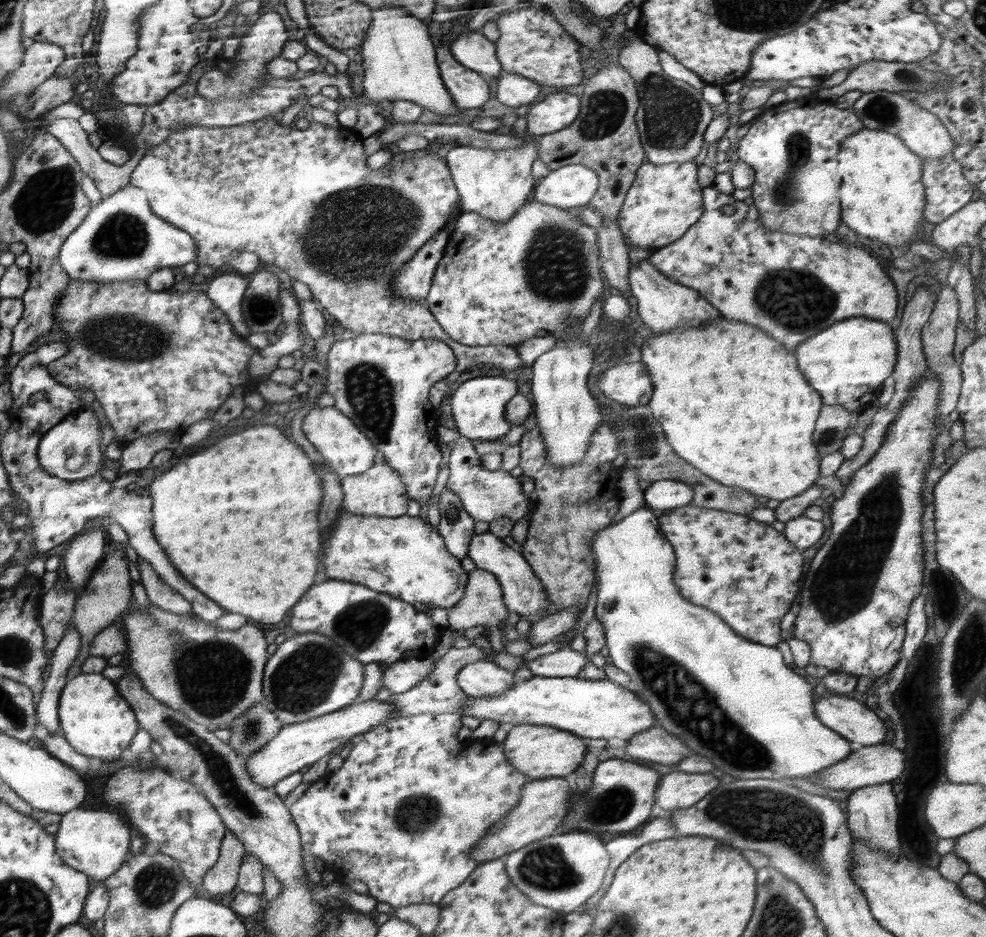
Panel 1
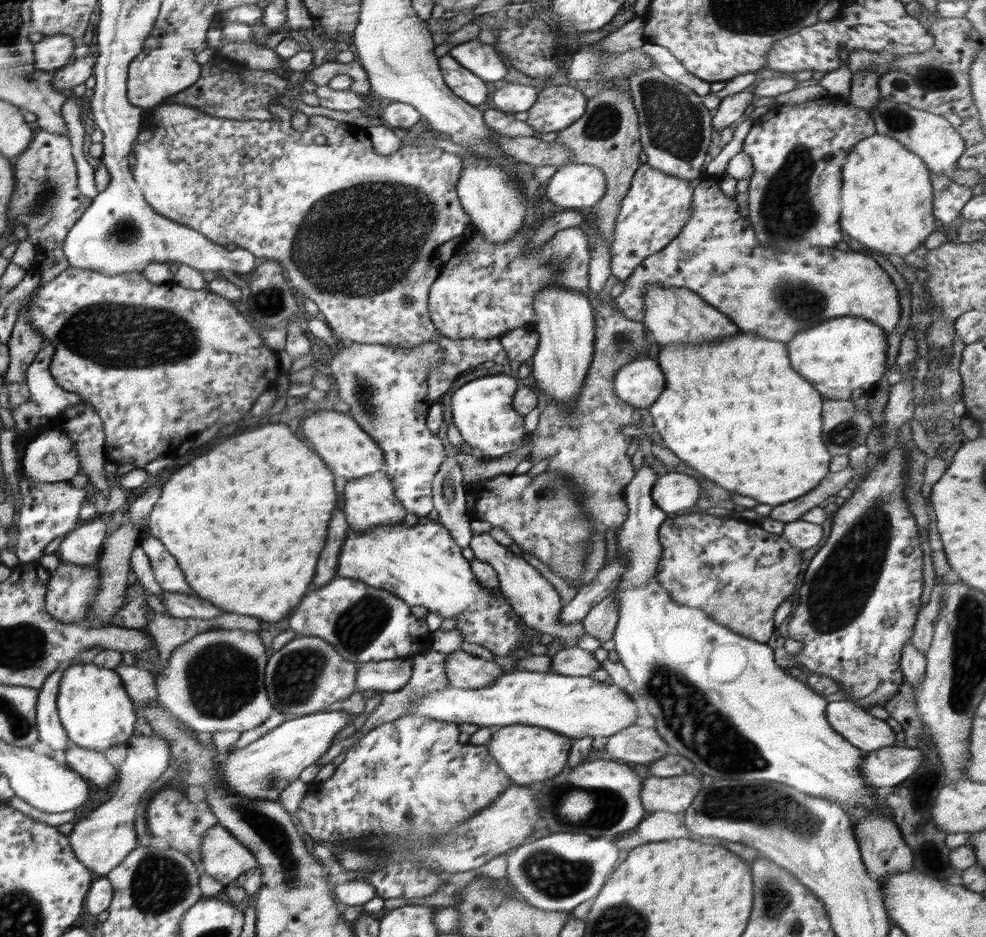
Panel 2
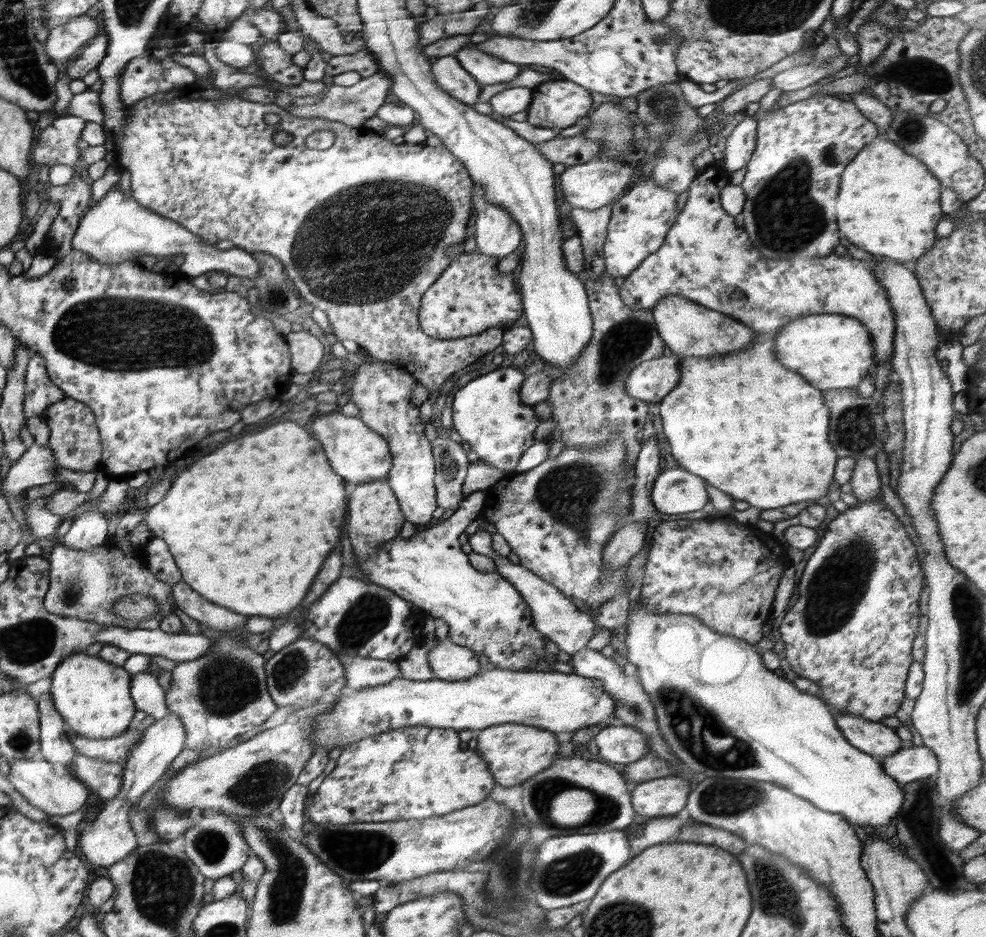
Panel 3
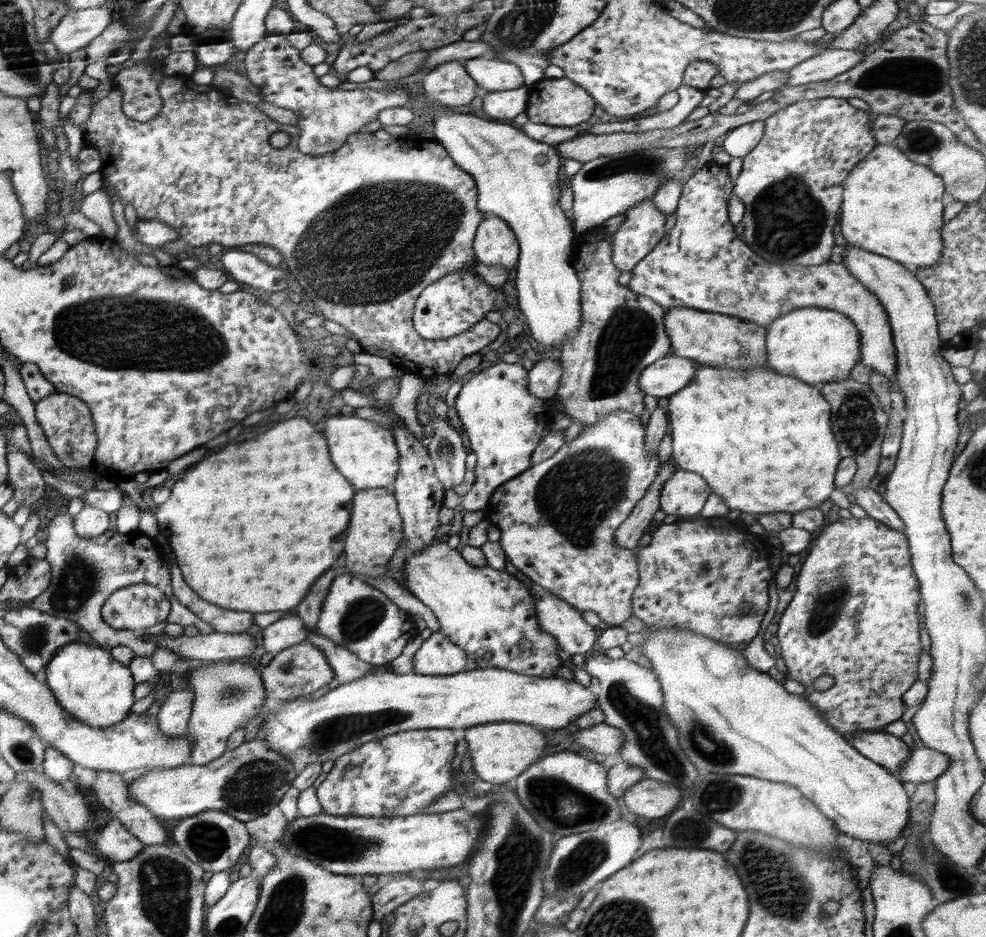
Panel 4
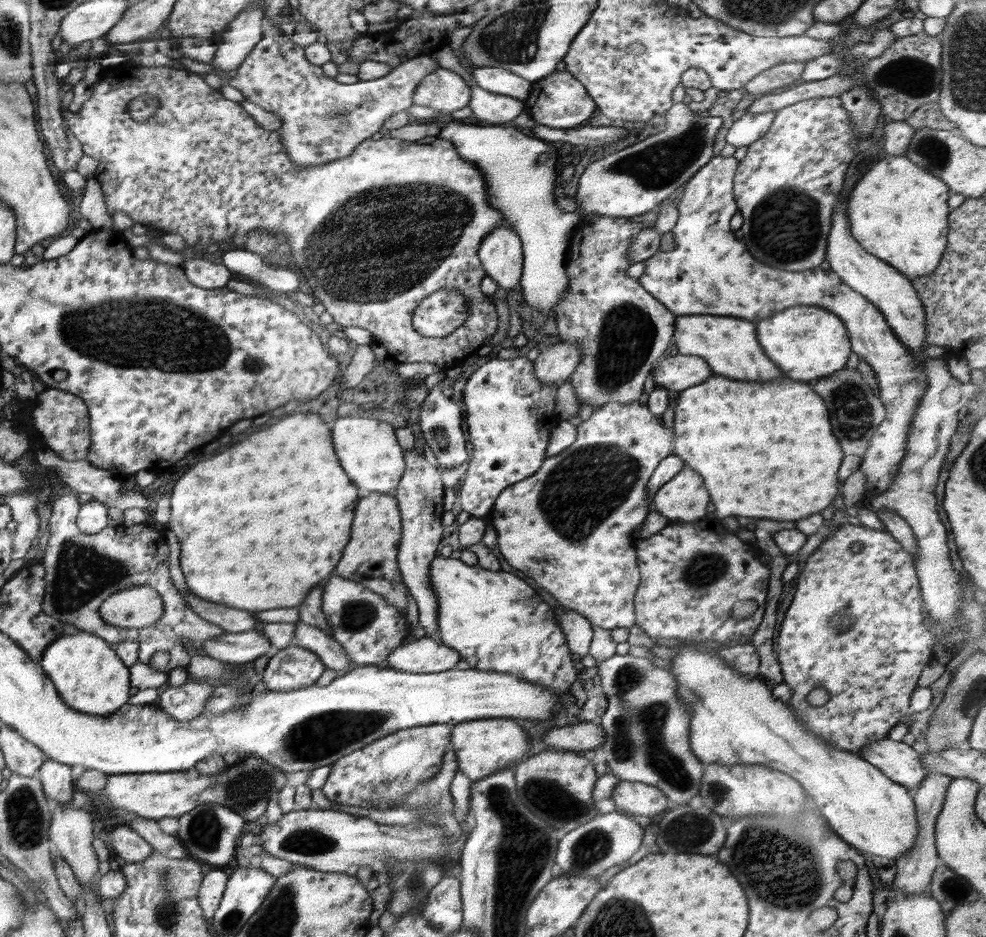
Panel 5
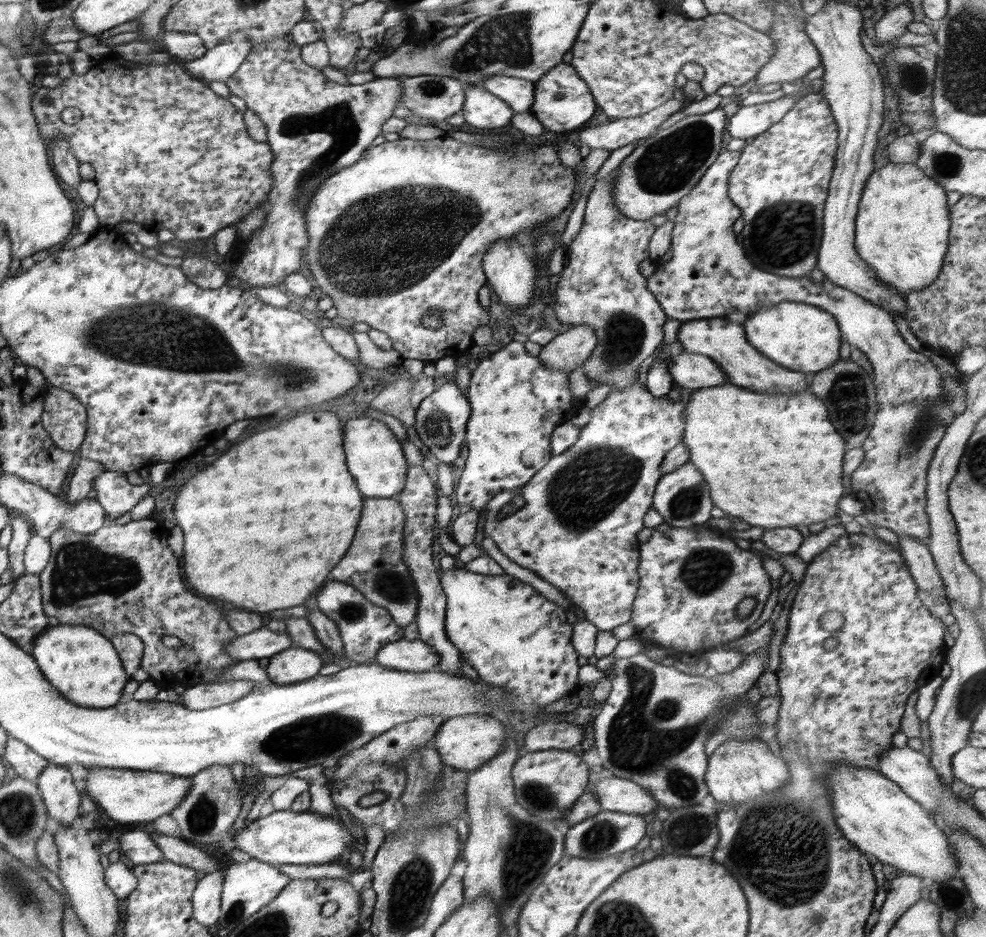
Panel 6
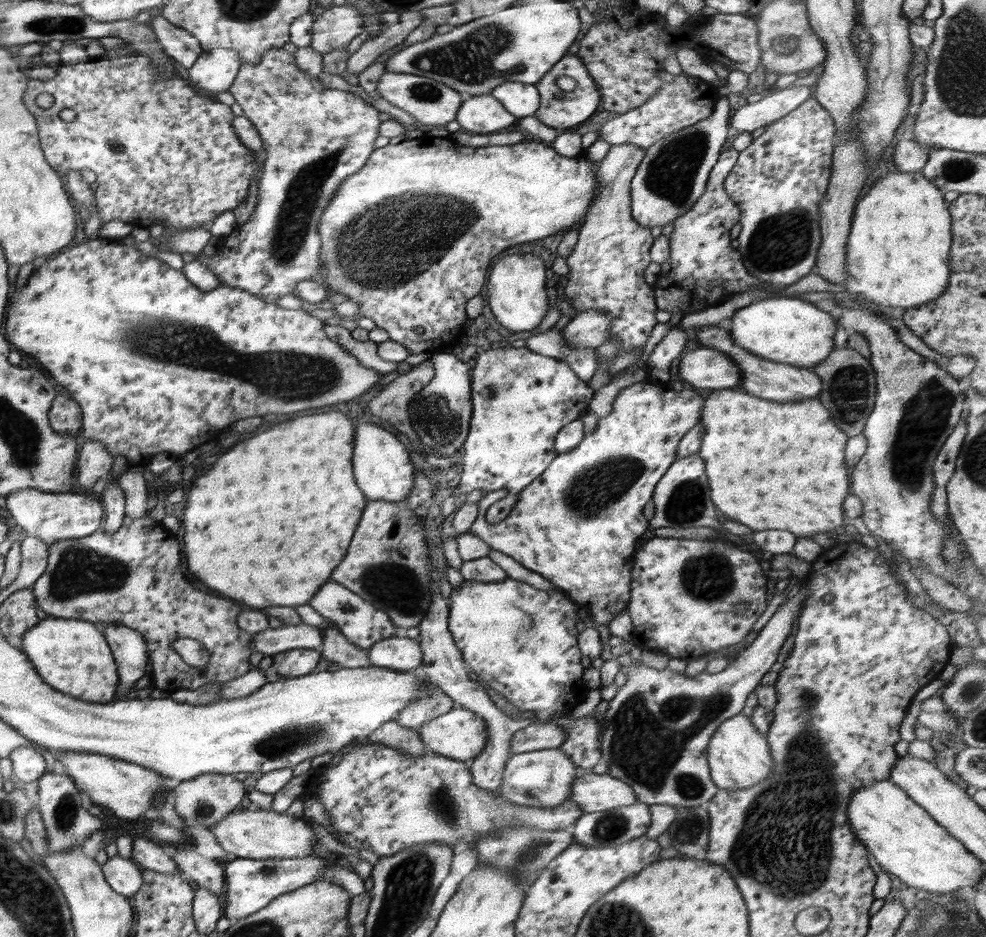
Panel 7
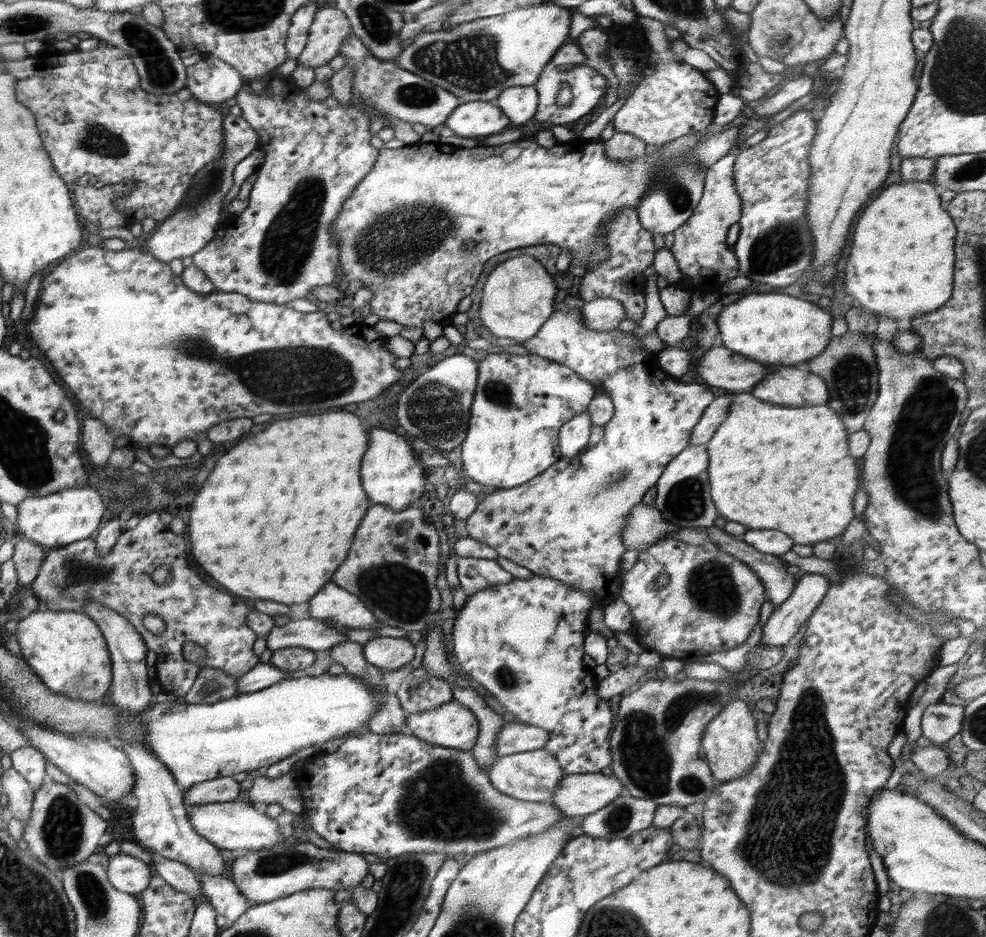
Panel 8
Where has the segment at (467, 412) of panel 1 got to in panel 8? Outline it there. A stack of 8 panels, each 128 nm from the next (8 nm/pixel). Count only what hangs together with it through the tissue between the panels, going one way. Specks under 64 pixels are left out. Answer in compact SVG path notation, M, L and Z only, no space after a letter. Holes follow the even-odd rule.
M507 352L488 353L478 364L478 378L471 406L471 422L462 450L463 475L481 485L509 489L527 484L544 472L562 456L559 430L572 417L587 410L596 389L588 380L582 380L570 367L561 362L529 354L511 355Z

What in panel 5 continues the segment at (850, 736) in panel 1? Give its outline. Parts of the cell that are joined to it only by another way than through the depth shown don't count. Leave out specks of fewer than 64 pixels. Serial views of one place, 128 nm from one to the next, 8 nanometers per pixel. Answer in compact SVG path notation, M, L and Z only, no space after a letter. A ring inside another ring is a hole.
M888 738L876 740L860 750L860 756L907 789L918 788L927 777L922 755L909 744Z

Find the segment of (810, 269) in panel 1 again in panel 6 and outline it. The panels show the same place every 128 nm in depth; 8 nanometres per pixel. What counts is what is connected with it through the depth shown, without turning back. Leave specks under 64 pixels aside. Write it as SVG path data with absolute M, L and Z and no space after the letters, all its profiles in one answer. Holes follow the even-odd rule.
M728 150L722 152L716 157L710 168L704 172L704 176L698 180L698 184L692 188L692 192L686 194L686 197L678 203L678 214L674 218L674 228L671 234L672 257L662 264L657 262L656 270L647 278L647 288L658 299L658 304L664 310L664 314L668 318L677 319L680 322L712 317L725 318L735 310L740 310L750 316L750 312L754 312L762 306L778 304L782 300L805 302L833 314L838 322L842 340L848 342L850 346L862 350L871 362L876 402L878 402L876 419L874 419L872 429L862 446L864 460L850 475L850 484L848 484L850 494L865 506L863 515L868 519L870 525L888 528L897 535L906 534L906 536L918 538L922 545L927 546L931 536L929 517L925 512L927 470L938 443L958 413L956 411L957 403L952 401L948 397L948 393L942 389L942 376L938 373L936 365L930 360L930 357L914 351L904 341L892 315L886 309L868 302L851 290L835 286L827 278L821 284L813 284L808 276L784 278L784 276L776 276L776 274L754 268L752 262L746 258L739 236L732 230L734 222L741 217L742 210L728 198L728 181L739 158L739 152L729 152Z

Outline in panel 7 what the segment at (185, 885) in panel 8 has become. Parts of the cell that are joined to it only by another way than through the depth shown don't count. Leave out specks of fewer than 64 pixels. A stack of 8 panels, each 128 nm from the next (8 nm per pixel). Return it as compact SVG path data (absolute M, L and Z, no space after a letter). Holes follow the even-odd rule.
M145 835L134 838L129 858L143 869L156 870L160 874L172 876L176 872L181 872L178 863L171 858L168 849L158 842L150 840Z

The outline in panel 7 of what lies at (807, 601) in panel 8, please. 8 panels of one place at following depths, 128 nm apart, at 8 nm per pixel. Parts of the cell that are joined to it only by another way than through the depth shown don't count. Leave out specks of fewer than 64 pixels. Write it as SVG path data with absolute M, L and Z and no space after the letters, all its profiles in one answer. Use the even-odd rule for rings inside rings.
M807 576L802 579L798 593L789 598L784 605L780 605L780 609L774 612L768 623L760 628L758 637L722 672L716 674L702 672L690 677L667 668L657 670L647 665L629 666L626 684L618 688L616 695L612 696L609 708L602 719L604 730L600 738L602 743L600 751L602 751L601 761L606 762L608 766L606 773L626 782L634 790L638 801L647 805L667 804L694 808L710 801L717 793L717 786L712 782L706 758L710 737L724 720L741 712L750 692L755 690L760 679L776 662L782 644L796 631L800 612L810 592L806 586L808 586Z

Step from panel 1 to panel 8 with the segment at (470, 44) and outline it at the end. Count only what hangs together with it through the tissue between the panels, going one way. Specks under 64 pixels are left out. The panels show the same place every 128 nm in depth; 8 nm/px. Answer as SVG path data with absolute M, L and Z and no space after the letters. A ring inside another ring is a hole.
M535 86L512 87L502 90L495 103L510 118L510 123L518 125L533 119L538 106Z

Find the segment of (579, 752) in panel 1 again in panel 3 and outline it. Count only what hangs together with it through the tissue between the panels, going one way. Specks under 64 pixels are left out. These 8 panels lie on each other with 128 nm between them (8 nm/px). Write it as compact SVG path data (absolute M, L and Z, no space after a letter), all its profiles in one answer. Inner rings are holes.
M518 723L488 726L475 733L477 746L474 749L494 776L494 782L510 787L522 784L526 779L542 772L558 756L558 740L552 732Z

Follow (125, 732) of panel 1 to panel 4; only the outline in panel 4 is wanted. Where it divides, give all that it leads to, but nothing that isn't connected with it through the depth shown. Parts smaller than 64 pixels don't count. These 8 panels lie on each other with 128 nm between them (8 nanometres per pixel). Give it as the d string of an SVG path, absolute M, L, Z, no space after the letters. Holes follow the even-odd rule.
M74 641L58 649L46 665L46 682L72 717L90 726L108 727L126 718L134 704L136 684L130 671L129 665L118 662L110 654L110 649Z

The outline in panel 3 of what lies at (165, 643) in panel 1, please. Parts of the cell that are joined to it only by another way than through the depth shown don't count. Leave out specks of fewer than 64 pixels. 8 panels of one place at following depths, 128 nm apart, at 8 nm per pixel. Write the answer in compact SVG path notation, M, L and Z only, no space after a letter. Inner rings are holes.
M222 636L212 641L212 650L196 660L178 662L171 672L170 688L165 692L165 703L169 711L180 715L180 721L186 731L186 748L198 752L201 758L214 756L229 745L234 744L236 736L260 726L276 709L265 678L265 660L263 656L240 644L234 636Z

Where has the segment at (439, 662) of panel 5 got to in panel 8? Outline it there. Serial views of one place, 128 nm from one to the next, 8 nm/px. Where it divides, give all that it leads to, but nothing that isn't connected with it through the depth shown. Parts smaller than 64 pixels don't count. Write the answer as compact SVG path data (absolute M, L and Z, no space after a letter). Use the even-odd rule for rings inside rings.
M376 637L365 644L364 658L366 662L389 672L409 663L416 651L416 646L408 638Z

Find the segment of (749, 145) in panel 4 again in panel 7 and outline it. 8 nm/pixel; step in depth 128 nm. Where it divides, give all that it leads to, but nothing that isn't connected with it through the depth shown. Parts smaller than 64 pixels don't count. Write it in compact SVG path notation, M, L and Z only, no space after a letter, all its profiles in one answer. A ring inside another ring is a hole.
M792 86L767 95L754 103L743 102L742 106L731 115L729 120L731 132L752 132L761 126L768 126L806 102L810 94L812 94L811 87Z

